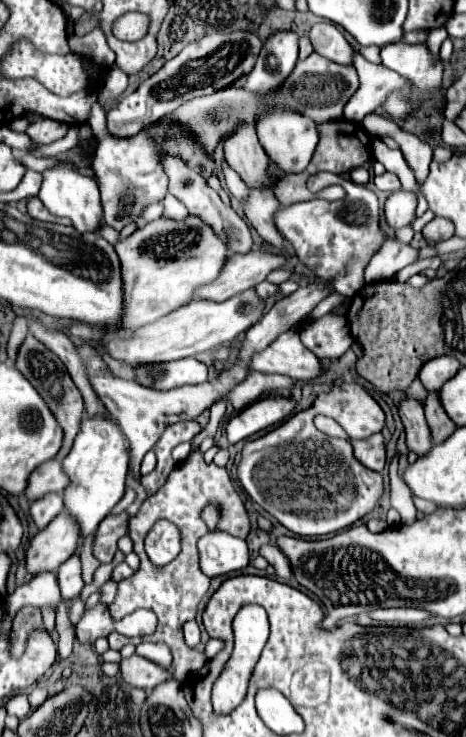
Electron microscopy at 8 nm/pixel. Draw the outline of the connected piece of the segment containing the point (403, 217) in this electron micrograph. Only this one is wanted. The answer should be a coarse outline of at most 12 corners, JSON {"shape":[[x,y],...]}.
{"shape":[[405,189],[385,201],[393,229],[415,219],[417,197]]}

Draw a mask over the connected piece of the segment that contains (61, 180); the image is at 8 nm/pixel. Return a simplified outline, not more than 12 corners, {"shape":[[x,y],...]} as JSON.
{"shape":[[71,163],[43,173],[43,205],[79,233],[103,225],[99,187]]}

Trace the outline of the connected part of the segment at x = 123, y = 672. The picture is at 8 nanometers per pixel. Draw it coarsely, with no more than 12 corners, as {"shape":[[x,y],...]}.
{"shape":[[121,659],[119,675],[131,685],[155,689],[171,673],[149,659]]}

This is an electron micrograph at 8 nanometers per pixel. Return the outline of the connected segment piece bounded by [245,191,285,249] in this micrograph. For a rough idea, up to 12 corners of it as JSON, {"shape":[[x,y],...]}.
{"shape":[[251,191],[245,215],[275,249],[285,237],[275,227],[273,191]]}

